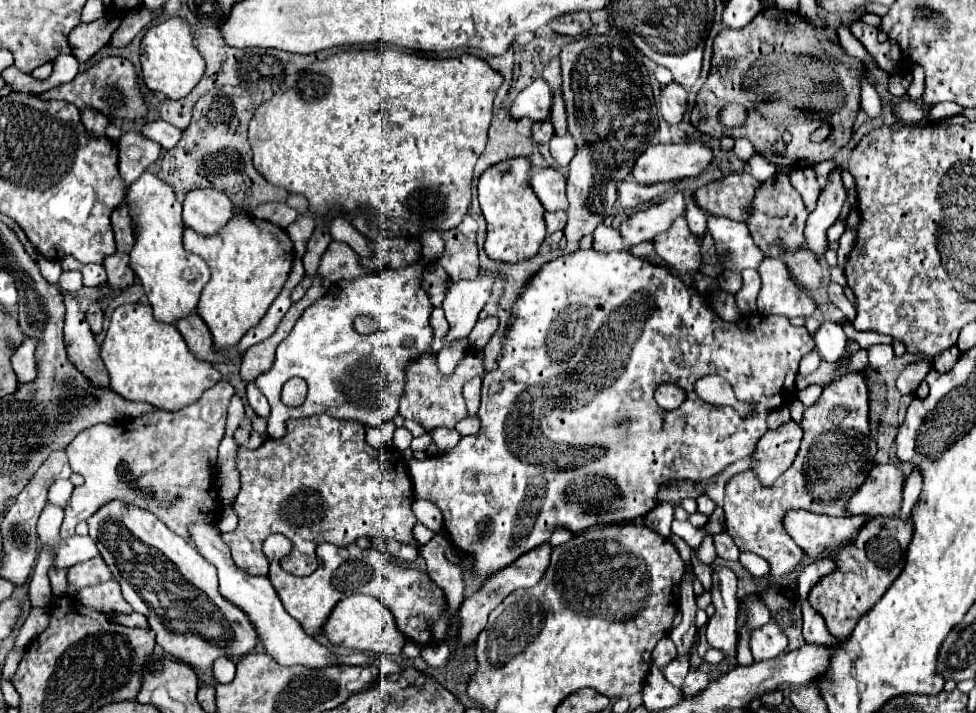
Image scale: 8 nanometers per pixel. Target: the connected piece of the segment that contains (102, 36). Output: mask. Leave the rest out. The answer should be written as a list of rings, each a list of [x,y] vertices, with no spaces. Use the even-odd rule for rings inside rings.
[[[98,18],[94,22],[84,22],[76,26],[70,34],[70,46],[72,46],[72,56],[76,60],[84,62],[88,60],[94,52],[98,52],[118,30],[122,18]]]

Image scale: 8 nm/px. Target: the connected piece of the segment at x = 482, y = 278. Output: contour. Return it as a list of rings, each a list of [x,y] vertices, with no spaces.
[[[480,274],[474,280],[458,280],[452,282],[442,304],[446,312],[446,320],[450,324],[450,332],[444,340],[444,346],[452,340],[464,338],[472,332],[482,306],[488,302],[494,278],[498,274]]]

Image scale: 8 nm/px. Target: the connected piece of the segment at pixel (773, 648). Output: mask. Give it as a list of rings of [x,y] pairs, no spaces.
[[[774,622],[764,624],[762,628],[752,632],[750,638],[750,650],[754,660],[770,660],[780,656],[788,646],[788,638],[786,634],[780,630],[780,626],[776,626]]]

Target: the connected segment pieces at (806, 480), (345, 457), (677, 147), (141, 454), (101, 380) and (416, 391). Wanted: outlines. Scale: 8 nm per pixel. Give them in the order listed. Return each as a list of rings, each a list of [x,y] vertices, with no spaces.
[[[848,372],[828,386],[820,398],[804,410],[800,422],[804,430],[802,446],[794,464],[772,484],[752,484],[750,472],[740,472],[726,482],[724,524],[740,550],[754,552],[770,564],[772,574],[790,572],[802,558],[802,548],[786,534],[782,514],[792,508],[804,508],[818,514],[844,516],[846,498],[858,490],[870,466],[874,466],[876,440],[870,438],[868,424],[868,386],[862,372]]]
[[[322,412],[320,416],[298,418],[286,422],[286,436],[280,440],[268,438],[258,450],[238,448],[238,470],[242,478],[240,494],[236,496],[234,510],[238,514],[238,526],[234,532],[222,534],[228,544],[232,560],[254,576],[268,576],[268,560],[262,554],[262,542],[266,536],[280,532],[294,544],[292,552],[282,558],[282,568],[294,576],[308,576],[316,570],[316,546],[330,542],[336,546],[348,546],[358,538],[394,538],[402,544],[420,548],[412,536],[416,518],[410,510],[414,494],[410,490],[410,476],[406,474],[406,462],[398,450],[374,450],[366,442],[366,426],[354,420],[340,420]]]
[[[702,140],[680,144],[656,144],[650,146],[632,170],[632,176],[640,184],[674,182],[678,178],[698,176],[714,160],[712,148]]]
[[[220,380],[200,400],[178,412],[154,410],[122,424],[96,424],[82,430],[66,448],[66,454],[72,472],[82,474],[84,484],[74,488],[60,536],[70,538],[80,520],[88,520],[112,500],[120,500],[156,514],[172,532],[194,544],[188,526],[196,522],[216,524],[220,514],[220,502],[216,500],[216,458],[232,394],[234,388]]]
[[[62,292],[64,298],[64,344],[68,350],[68,358],[78,366],[86,378],[90,378],[98,386],[108,386],[108,374],[100,360],[100,350],[90,332],[90,326],[84,314],[78,308],[78,302],[72,294]]]
[[[424,352],[422,356],[408,362],[406,378],[404,378],[404,394],[400,398],[400,414],[404,418],[412,418],[412,420],[420,422],[426,428],[426,432],[430,432],[436,426],[454,428],[456,422],[466,418],[466,404],[462,398],[464,382],[472,380],[474,376],[482,376],[482,374],[484,374],[482,352],[474,352],[474,356],[470,356],[470,352],[468,352],[466,358],[462,358],[458,362],[452,376],[440,374],[438,364],[436,364],[436,354]]]

